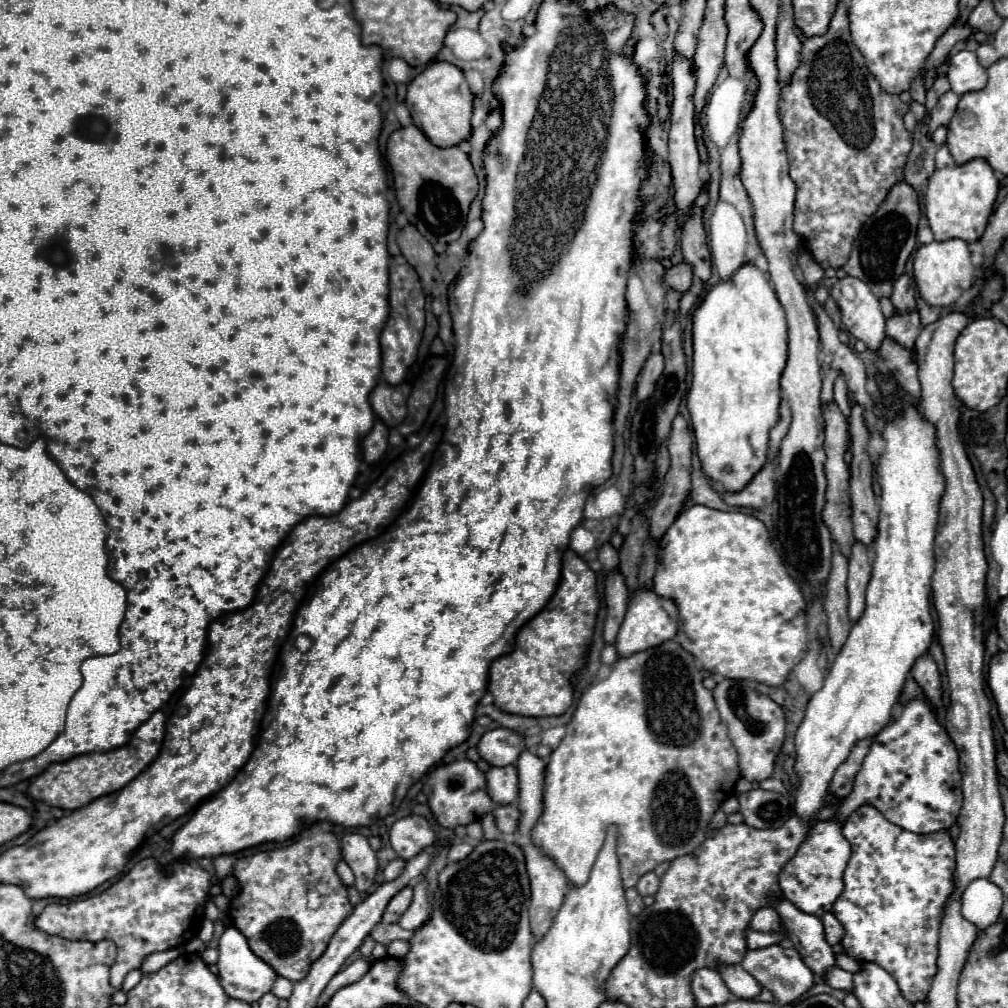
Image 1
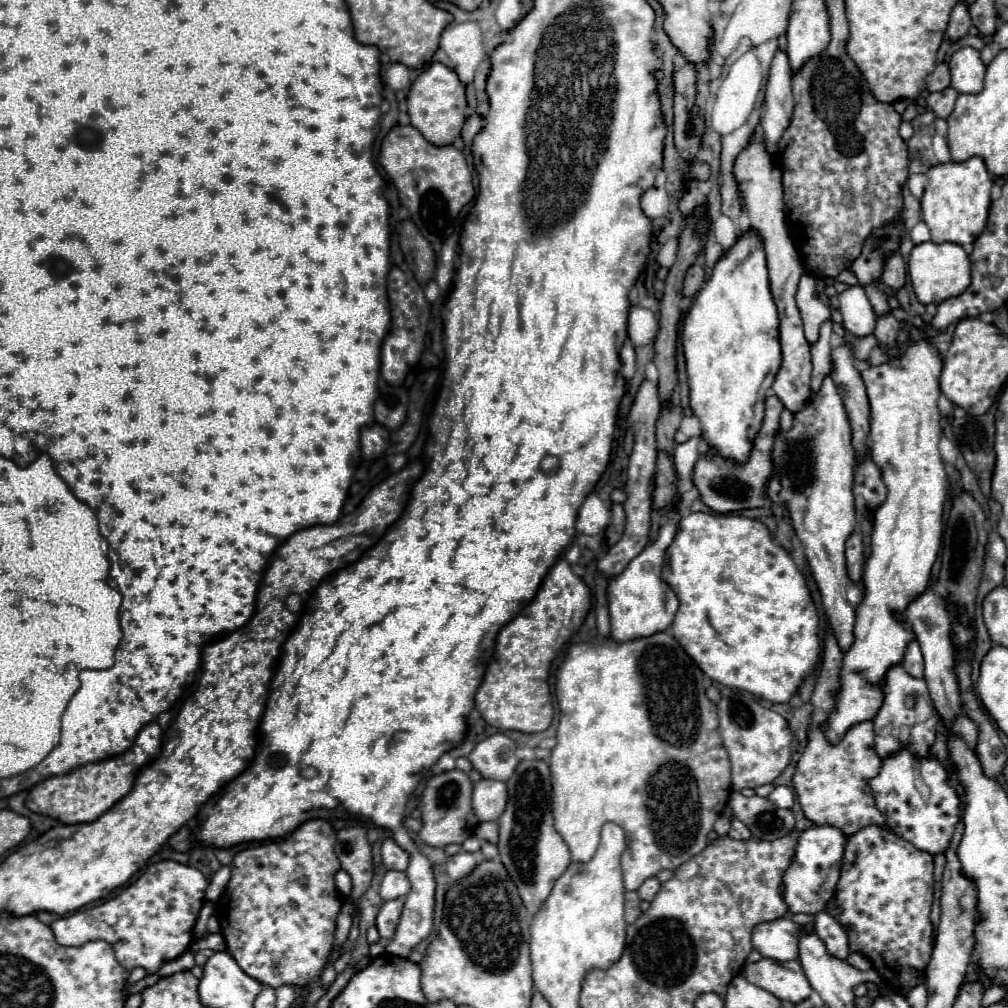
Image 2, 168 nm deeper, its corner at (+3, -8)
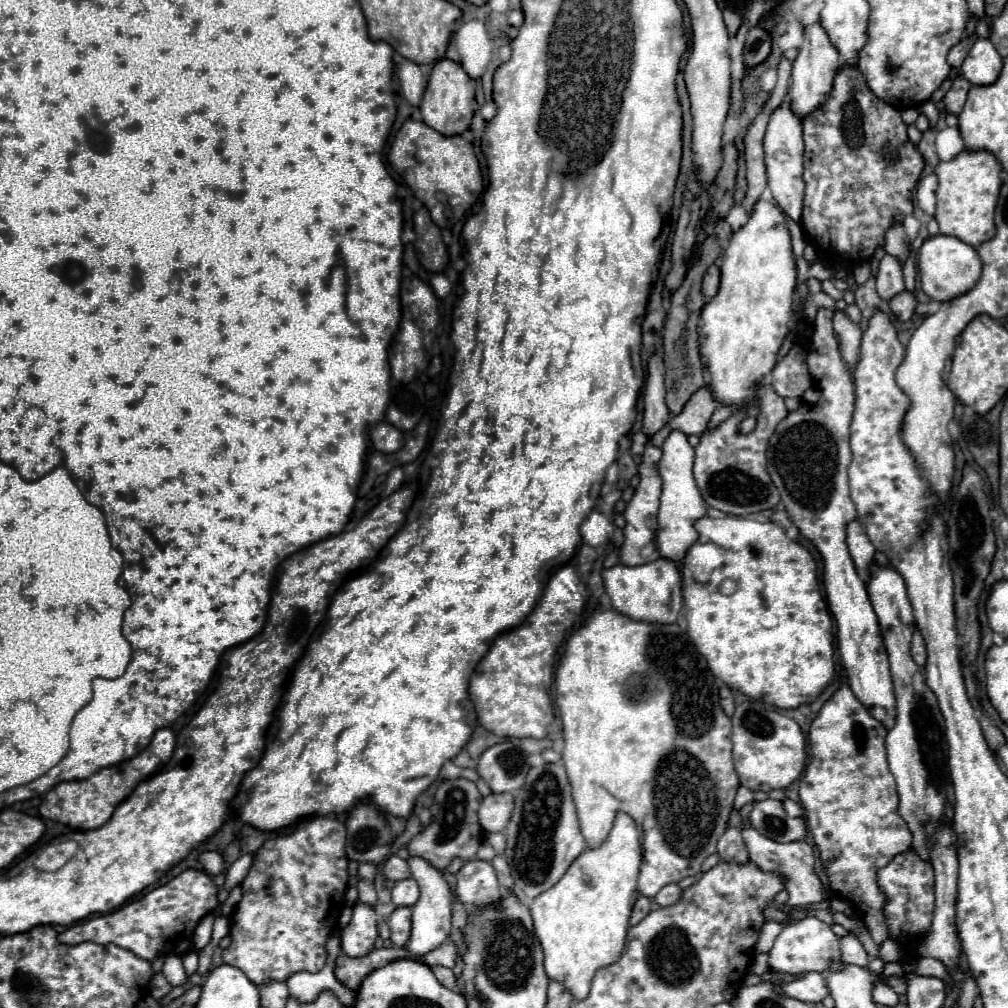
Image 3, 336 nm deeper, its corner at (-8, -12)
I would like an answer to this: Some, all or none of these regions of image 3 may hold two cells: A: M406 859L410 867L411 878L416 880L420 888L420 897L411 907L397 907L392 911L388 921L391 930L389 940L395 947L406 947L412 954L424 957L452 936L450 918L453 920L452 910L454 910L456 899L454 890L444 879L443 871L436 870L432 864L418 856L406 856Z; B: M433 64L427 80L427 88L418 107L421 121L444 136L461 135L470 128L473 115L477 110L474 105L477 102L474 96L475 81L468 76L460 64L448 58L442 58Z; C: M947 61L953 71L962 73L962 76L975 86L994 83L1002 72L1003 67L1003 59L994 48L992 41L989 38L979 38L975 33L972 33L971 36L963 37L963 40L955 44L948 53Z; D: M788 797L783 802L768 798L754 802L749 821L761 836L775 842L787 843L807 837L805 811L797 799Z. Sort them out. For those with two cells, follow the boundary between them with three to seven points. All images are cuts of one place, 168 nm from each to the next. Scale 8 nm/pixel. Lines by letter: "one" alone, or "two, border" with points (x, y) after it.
A: two, border (411, 907), (410, 935), (406, 946)
B: one
C: two, border (978, 37), (969, 48), (957, 71)
D: two, border (783, 802), (784, 811), (789, 817), (801, 817), (804, 819)

